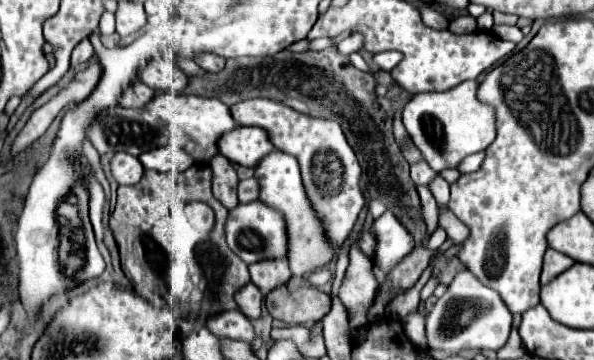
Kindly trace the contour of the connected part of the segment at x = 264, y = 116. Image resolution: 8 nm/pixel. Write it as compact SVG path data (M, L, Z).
M267 98L243 100L231 106L231 116L239 126L265 128L277 150L283 150L297 158L301 166L303 184L307 192L311 192L315 208L319 208L319 214L323 216L323 220L327 220L327 236L331 236L333 244L341 246L343 240L349 236L351 228L355 226L361 208L365 206L365 196L359 186L361 166L353 148L347 144L339 122L313 118Z

